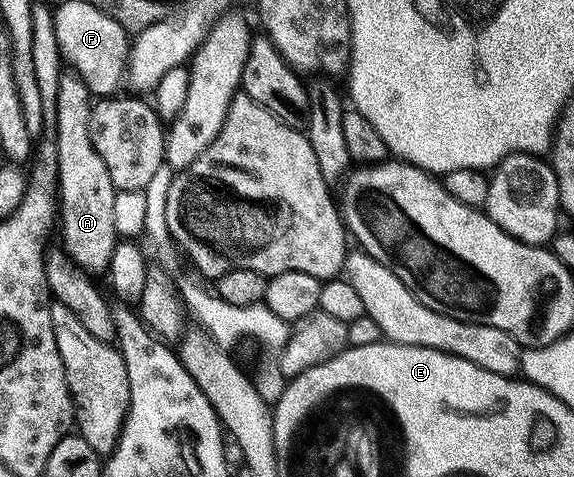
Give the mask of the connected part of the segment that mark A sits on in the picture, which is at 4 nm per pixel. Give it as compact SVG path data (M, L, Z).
M63 73L57 89L57 161L59 181L57 201L61 206L61 227L63 243L68 255L82 271L88 273L106 272L111 264L115 236L115 198L117 192L101 161L101 153L93 149L89 133L89 117L93 96L83 80L74 73Z

